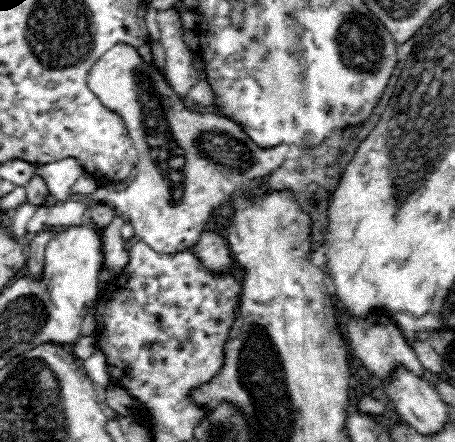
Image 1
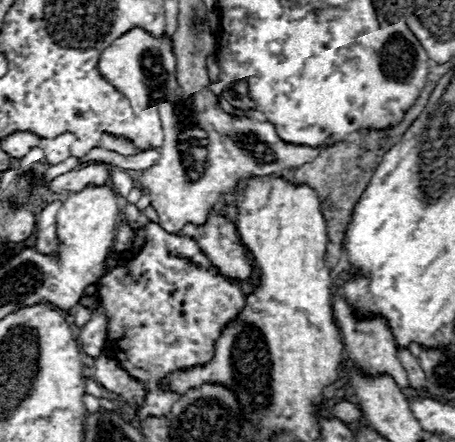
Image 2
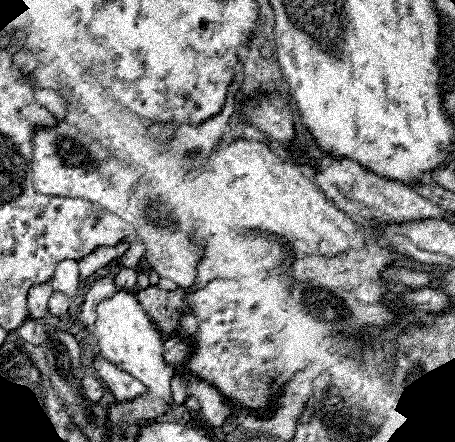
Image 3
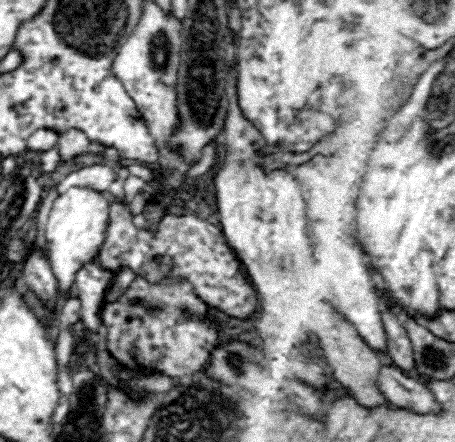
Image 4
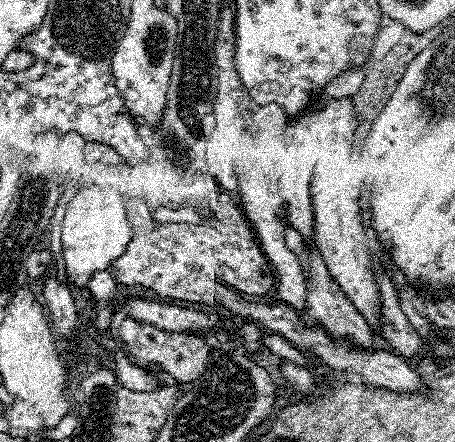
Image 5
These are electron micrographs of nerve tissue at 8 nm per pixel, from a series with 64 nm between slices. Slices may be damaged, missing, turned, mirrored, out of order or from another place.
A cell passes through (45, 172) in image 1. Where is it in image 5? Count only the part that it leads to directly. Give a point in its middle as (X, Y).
(70, 148)

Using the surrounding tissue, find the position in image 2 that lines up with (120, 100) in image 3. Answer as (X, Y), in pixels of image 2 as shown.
(226, 74)

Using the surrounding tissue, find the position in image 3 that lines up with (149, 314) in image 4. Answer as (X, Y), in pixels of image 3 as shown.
(239, 339)

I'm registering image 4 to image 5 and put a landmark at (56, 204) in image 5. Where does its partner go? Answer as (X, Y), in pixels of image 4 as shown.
(42, 195)

